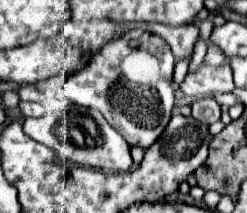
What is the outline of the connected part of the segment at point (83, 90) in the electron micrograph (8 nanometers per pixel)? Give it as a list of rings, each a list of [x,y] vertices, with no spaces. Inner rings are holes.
[[[125,33],[119,39],[111,39],[105,43],[85,65],[81,71],[67,75],[65,85],[63,85],[63,95],[77,105],[97,109],[111,127],[115,127],[129,145],[139,145],[147,149],[155,139],[163,133],[171,119],[171,109],[173,109],[173,67],[175,67],[175,57],[171,53],[171,47],[157,35],[151,33]],[[133,37],[143,39],[143,49],[149,51],[157,59],[157,69],[141,71],[141,75],[135,75],[133,79],[125,77],[119,63],[123,57],[127,57],[133,49],[127,47],[127,41]]]

